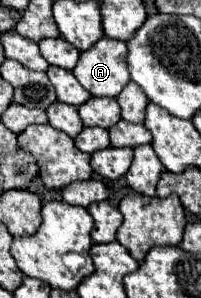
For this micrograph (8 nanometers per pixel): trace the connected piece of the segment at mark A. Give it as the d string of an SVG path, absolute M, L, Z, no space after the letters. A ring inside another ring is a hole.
M102 37L88 51L80 53L80 61L72 73L90 95L118 97L124 85L130 83L124 53L128 51L122 41Z

